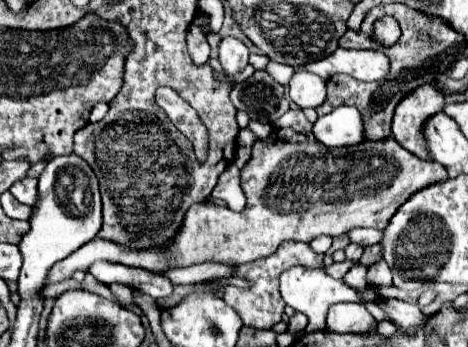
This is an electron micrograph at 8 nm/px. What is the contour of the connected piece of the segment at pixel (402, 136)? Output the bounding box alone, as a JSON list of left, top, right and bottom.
[392,85,444,161]

